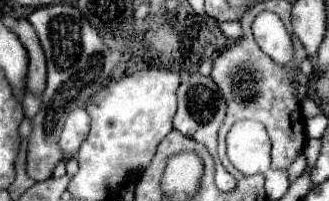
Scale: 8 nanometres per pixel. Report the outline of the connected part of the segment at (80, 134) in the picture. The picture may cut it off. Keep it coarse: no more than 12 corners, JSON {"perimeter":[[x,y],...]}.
{"perimeter":[[84,108],[68,114],[60,146],[64,156],[78,152],[90,130]]}

